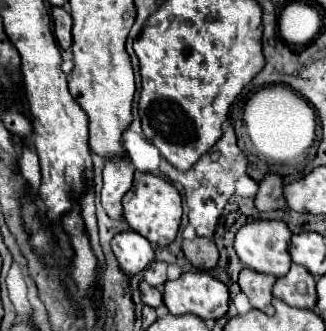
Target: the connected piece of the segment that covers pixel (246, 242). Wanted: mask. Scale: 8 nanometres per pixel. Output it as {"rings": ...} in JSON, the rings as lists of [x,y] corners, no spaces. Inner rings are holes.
{"rings":[[[256,220],[250,224],[244,224],[238,234],[236,234],[236,244],[234,250],[238,254],[238,258],[250,268],[256,270],[260,274],[272,274],[276,278],[284,276],[290,270],[290,254],[288,254],[288,246],[290,246],[290,230],[284,222],[280,220]]]}

